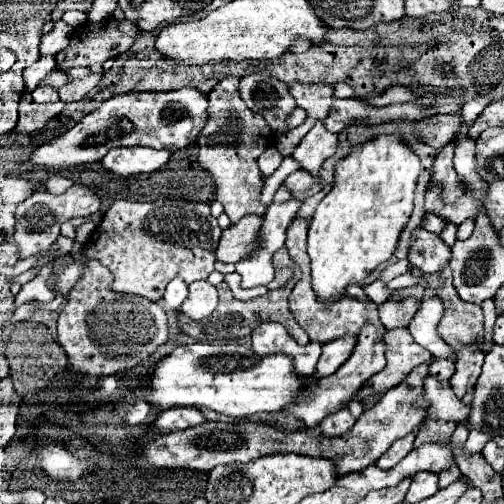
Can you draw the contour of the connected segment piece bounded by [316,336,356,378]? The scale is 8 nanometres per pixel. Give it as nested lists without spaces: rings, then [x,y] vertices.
[[[350,336],[324,344],[322,356],[316,366],[316,378],[324,378],[324,376],[330,376],[332,372],[336,372],[352,354],[354,344],[356,344],[356,338],[350,338]]]

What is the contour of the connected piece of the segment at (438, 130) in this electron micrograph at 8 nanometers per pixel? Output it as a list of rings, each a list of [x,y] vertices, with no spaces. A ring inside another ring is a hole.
[[[462,110],[454,114],[438,114],[432,118],[426,118],[416,124],[416,132],[422,136],[422,140],[434,148],[442,148],[444,144],[452,142],[456,132],[462,124]]]

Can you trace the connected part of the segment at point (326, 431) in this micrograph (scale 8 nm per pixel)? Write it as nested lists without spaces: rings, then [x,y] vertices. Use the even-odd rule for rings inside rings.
[[[344,408],[344,410],[336,412],[336,414],[326,416],[320,422],[320,430],[328,438],[338,438],[338,436],[346,434],[354,426],[354,422],[356,422],[356,418],[352,418],[352,414],[348,412],[348,408]]]

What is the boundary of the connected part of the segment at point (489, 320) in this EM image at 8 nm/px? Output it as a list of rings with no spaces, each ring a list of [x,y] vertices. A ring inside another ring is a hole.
[[[484,300],[482,302],[482,312],[484,312],[484,328],[486,328],[486,340],[488,340],[488,348],[484,348],[484,352],[488,352],[490,350],[490,342],[492,342],[492,338],[490,338],[490,332],[492,332],[492,326],[494,326],[494,322],[496,322],[496,306],[494,306],[494,300]]]

